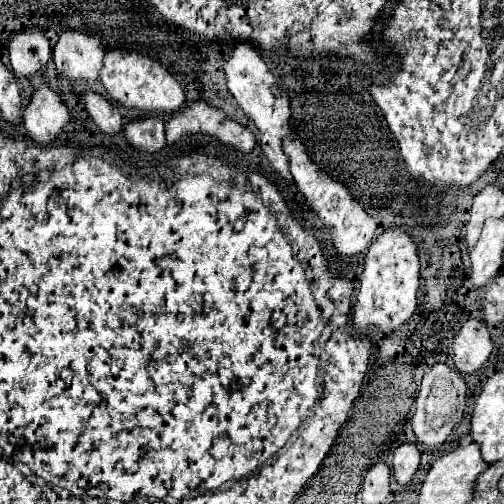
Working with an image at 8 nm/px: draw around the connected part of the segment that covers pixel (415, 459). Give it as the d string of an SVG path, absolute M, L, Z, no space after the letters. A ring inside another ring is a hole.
M405 443L399 449L395 449L391 469L393 469L393 475L399 485L407 487L413 481L413 475L419 469L419 461L421 461L419 449L413 443Z

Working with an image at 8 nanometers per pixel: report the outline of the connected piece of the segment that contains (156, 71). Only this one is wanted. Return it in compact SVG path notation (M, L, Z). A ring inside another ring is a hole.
M121 51L105 53L101 83L117 105L141 111L141 115L145 117L165 117L171 115L173 111L181 111L185 105L185 93L181 85L159 65L159 61L147 55L121 53Z

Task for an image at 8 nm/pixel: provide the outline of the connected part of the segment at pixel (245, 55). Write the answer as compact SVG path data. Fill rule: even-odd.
M247 43L237 45L235 51L225 61L225 77L227 77L227 87L233 93L233 97L237 99L239 107L255 123L255 127L259 131L261 149L263 149L265 157L269 159L271 167L283 179L293 181L291 179L291 173L289 173L289 157L283 151L283 137L289 137L291 135L291 125L289 125L289 121L291 121L289 97L277 87L275 77L267 69L267 65L261 59L259 51L253 49L251 45L247 45Z

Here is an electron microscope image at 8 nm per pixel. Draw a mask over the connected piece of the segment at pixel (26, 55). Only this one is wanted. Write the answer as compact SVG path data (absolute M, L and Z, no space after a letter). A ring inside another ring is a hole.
M27 29L9 39L11 67L17 77L33 77L43 71L51 59L51 45L41 29Z

